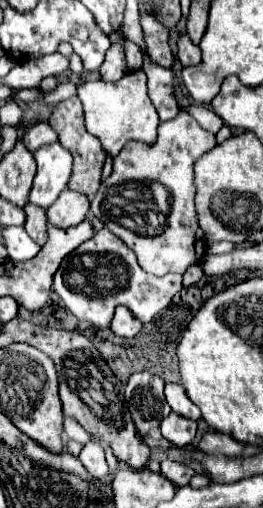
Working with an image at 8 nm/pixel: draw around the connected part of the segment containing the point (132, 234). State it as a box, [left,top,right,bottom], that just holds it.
[91,110,215,276]

